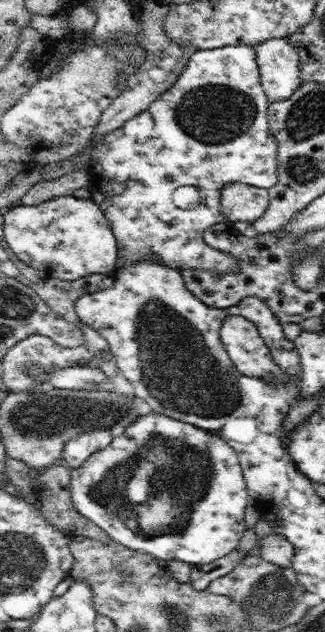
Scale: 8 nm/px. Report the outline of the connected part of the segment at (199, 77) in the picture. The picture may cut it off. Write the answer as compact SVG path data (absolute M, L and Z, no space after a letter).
M230 44L214 49L196 50L187 58L187 66L168 91L162 93L160 98L156 99L148 109L141 111L132 119L126 120L122 127L109 131L91 151L91 162L87 170L87 175L89 176L87 189L90 191L90 198L104 212L118 243L118 261L116 261L114 273L125 269L125 266L130 266L132 262L138 264L145 260L160 262L162 266L170 267L180 272L184 271L184 269L203 269L214 273L216 271L218 273L236 273L240 269L238 261L230 253L210 247L203 239L206 229L216 224L228 223L226 216L220 211L222 189L228 183L246 183L268 190L278 181L277 143L274 142L268 127L267 111L269 101L264 88L261 86L260 68L258 67L254 48L246 44Z

